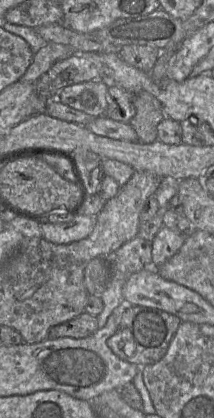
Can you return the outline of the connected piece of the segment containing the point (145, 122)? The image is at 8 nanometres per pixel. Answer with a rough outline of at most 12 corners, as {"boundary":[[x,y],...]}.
{"boundary":[[148,92],[134,94],[135,115],[129,124],[138,142],[157,139],[166,117]]}

